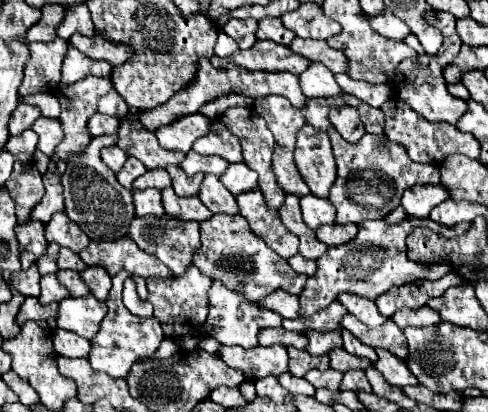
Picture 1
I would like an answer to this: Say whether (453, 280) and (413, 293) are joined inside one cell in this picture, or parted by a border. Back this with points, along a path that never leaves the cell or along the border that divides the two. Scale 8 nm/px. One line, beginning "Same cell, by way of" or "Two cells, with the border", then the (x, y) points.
Same cell, by way of (433, 288)

